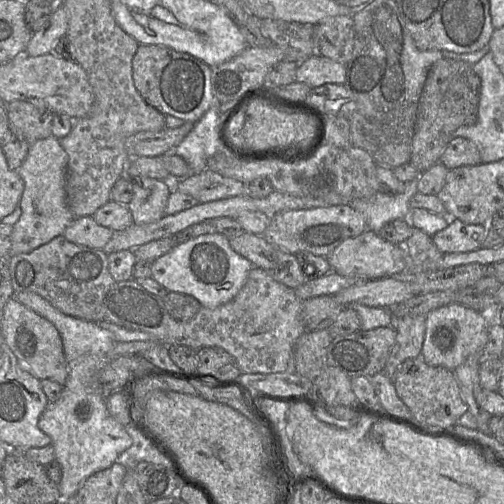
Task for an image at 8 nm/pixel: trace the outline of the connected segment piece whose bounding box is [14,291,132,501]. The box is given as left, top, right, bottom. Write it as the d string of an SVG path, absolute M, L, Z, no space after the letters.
M23 291L15 294L21 303L28 306L55 325L62 338L64 355L68 364L68 377L59 399L50 402L41 414L38 427L51 438L55 460L62 469L62 479L58 485L63 500L72 501L84 481L92 474L104 470L120 459L121 454L132 445L132 439L125 427L110 416L106 409L105 397L93 387L93 376L109 360L109 352L116 344L114 335L97 322L67 315L35 292Z

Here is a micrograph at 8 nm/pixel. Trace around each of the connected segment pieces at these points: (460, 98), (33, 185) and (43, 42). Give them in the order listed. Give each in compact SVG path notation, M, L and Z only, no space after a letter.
M444 57L432 65L419 101L409 162L420 173L439 163L458 128L477 122L481 86L481 79L473 65L467 62Z
M50 135L30 144L28 153L20 169L24 181L24 191L19 203L22 214L13 226L10 256L28 253L50 242L64 233L76 216L72 213L66 196L66 173L68 155L60 140Z
M61 1L61 3L54 5L54 9L43 27L32 34L25 52L31 57L49 54L55 46L56 41L63 37L67 30L67 13Z

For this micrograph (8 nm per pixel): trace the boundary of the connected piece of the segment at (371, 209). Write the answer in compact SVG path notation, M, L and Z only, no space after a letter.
M417 179L404 183L405 189L401 194L389 195L384 192L378 192L368 199L354 199L350 201L348 205L365 217L367 230L378 233L388 222L397 219L409 218L412 211L410 207L410 200L416 193L418 193Z

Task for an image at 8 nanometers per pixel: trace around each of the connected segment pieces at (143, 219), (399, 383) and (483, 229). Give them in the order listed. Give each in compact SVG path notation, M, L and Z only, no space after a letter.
M150 177L131 179L134 193L127 206L132 213L134 224L152 223L162 218L173 190L172 183Z
M421 357L404 361L393 381L397 394L412 414L412 420L424 428L440 430L453 427L468 411L458 381L452 370L428 365Z
M451 218L450 224L432 238L443 254L465 253L482 247L487 230L487 225L468 224L457 218Z

